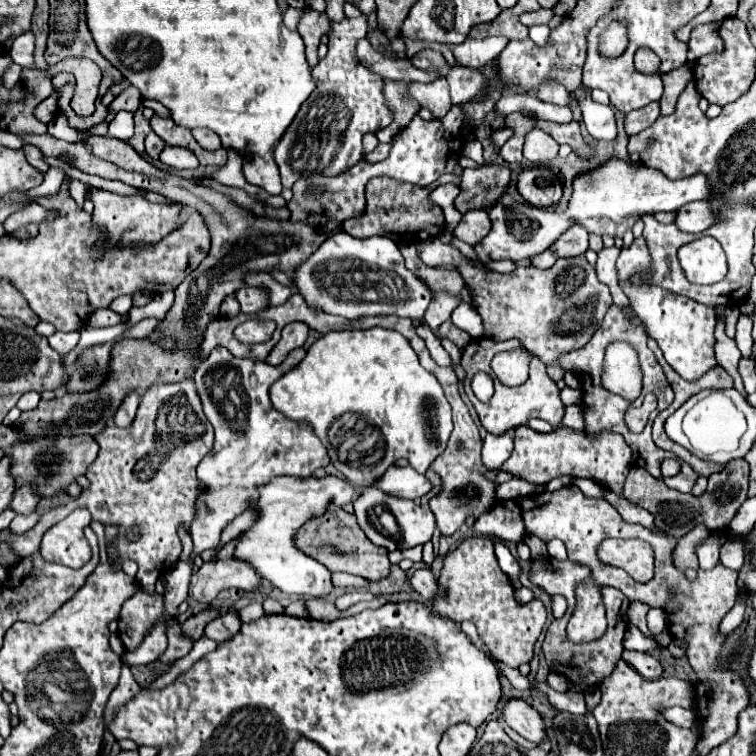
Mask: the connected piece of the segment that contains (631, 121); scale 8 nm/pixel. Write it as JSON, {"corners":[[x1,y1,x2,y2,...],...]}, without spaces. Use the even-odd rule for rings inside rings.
{"corners":[[649,103,637,111,631,111,625,115,625,133,633,135,639,133,643,129,647,129,651,123,655,123,655,119,659,117,659,103]]}

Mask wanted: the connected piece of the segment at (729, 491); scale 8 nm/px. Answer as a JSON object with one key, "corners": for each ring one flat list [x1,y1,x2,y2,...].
{"corners":[[735,459,733,463,727,463,725,471,713,473,709,477,709,487,701,497,693,497,691,493,679,493,669,489,661,479,655,479,645,471,643,467,633,467,627,475,623,497,643,509,647,509,655,517,655,527,659,531,665,531,667,535,673,535,675,539,687,535,695,525,705,523,711,531,725,531,739,511,739,507,747,501,747,489,749,489,749,463,745,459]]}

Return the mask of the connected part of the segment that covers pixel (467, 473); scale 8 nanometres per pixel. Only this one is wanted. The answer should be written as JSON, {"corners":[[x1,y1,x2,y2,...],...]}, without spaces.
{"corners":[[389,315,389,317,363,317,363,319,357,319,357,321,351,321,351,325,353,325,353,329,369,329,369,327,379,325,383,329,399,331,409,341,409,345,417,353,417,357,421,359,421,365,439,379,439,383,441,383,441,387,445,391,445,397,447,397,447,401,453,407,455,429,453,429,453,433,449,437,447,449,431,465,431,469,437,471,441,475,441,479,443,479,443,491,437,497,433,497,431,503,429,503,429,507,431,507,431,511,433,511,433,515,435,515,435,519,439,523,441,535,453,535,465,523,467,517,479,517,479,515,483,515,485,511,489,511,495,505,495,483,493,483,493,479,497,475,497,471,489,471,481,463,481,437,479,437,477,425,473,423,473,419,469,415,467,405,459,397,457,375,455,375,455,371,451,367,439,367,431,359,431,355,429,355,429,351,425,347,425,341,415,333,415,329,411,325,411,319,401,319,401,317,395,317,395,315]]}

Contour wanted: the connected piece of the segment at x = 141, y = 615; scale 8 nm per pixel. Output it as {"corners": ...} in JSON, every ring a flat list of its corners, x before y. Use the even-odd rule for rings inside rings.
{"corners":[[137,591,121,609,119,615,119,637,125,645,125,651,139,647,141,637,153,627,153,623,163,615,163,595,153,591]]}

